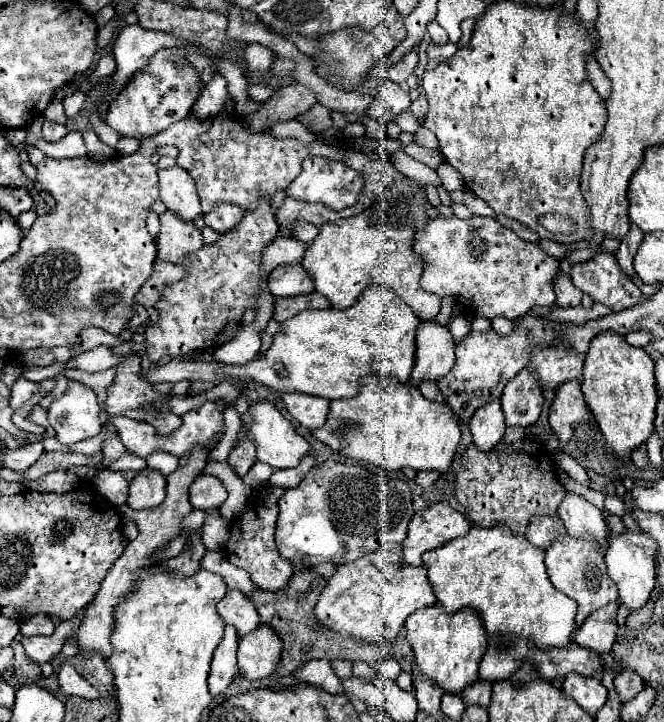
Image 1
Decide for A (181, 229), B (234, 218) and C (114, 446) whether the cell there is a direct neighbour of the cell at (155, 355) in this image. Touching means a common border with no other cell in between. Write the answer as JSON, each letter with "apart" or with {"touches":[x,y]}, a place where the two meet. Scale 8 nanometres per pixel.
{"A":{"touches":[190,253]},"B":{"touches":[235,227]},"C":"apart"}

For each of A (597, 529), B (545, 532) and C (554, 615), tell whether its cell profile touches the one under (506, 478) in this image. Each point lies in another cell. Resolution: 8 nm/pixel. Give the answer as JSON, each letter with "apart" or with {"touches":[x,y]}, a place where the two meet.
{"A":{"touches":[560,502]},"B":{"touches":[534,516]},"C":{"touches":[501,524]}}

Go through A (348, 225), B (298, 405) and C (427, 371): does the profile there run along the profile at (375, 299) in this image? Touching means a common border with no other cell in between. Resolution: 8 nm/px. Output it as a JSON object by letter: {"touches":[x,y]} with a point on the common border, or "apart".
{"A":{"touches":[383,286]},"B":{"touches":[307,394]},"C":{"touches":[415,350]}}

